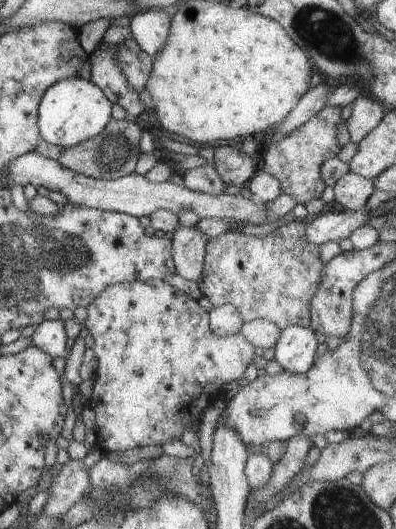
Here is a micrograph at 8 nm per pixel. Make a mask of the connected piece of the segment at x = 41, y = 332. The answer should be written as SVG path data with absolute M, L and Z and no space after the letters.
M39 320L31 336L31 346L48 353L52 358L66 357L67 334L63 328L63 320Z

